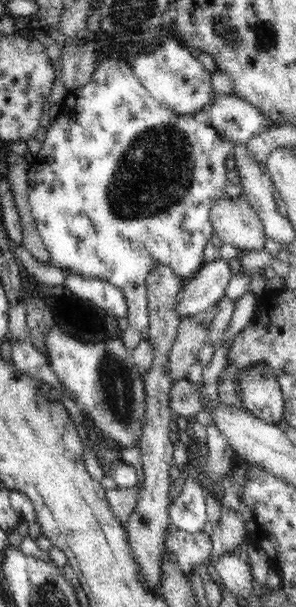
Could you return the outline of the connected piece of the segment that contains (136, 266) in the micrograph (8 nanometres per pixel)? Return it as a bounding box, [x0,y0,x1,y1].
[27,55,271,354]

